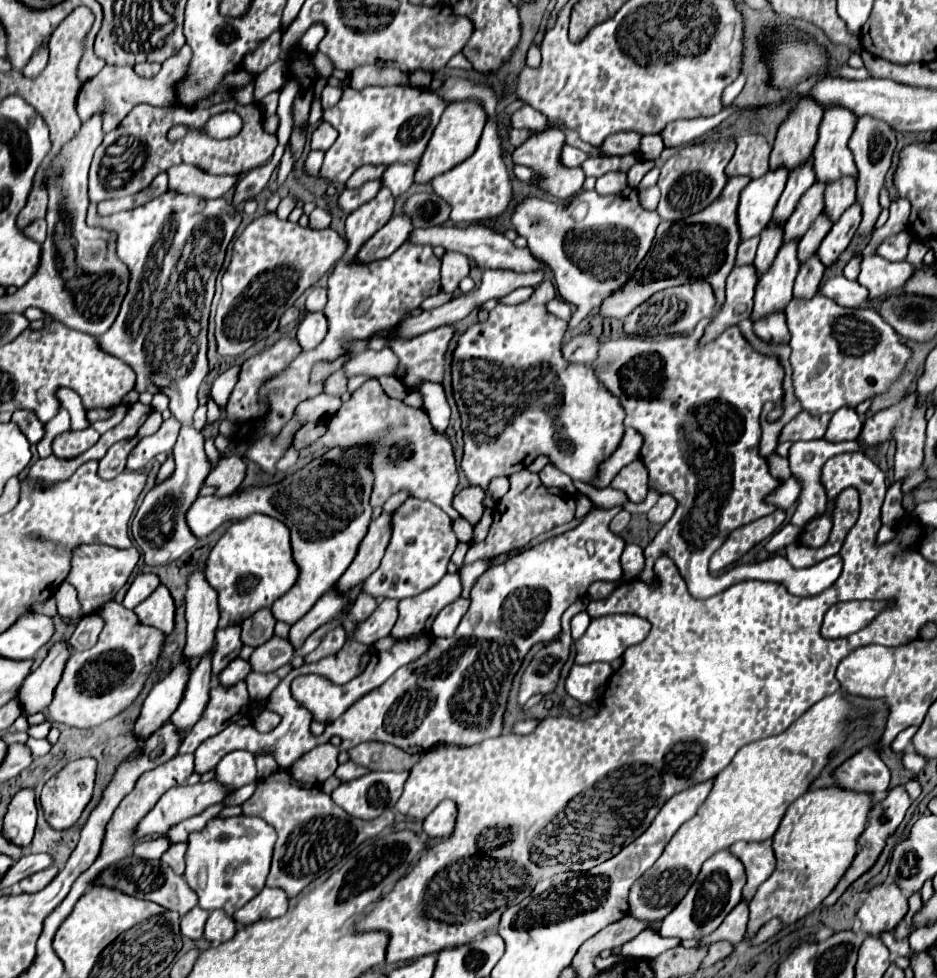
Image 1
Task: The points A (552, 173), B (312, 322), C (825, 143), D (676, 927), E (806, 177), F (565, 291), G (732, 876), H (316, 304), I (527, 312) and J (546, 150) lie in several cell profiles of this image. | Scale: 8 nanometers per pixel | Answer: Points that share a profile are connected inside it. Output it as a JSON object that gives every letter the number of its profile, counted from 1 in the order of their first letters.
{"A":1,"B":2,"C":3,"D":4,"E":5,"F":6,"G":4,"H":7,"I":8,"J":1}

